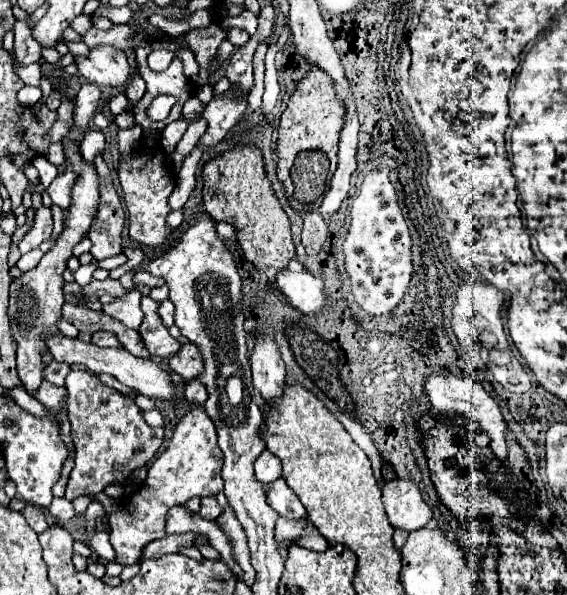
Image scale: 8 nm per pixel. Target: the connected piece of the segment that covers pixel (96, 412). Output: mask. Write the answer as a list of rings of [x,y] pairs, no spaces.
[[[72,371],[66,377],[66,391],[68,391],[68,417],[72,423],[72,439],[76,447],[76,465],[72,469],[66,495],[64,495],[68,501],[74,501],[80,495],[98,495],[104,491],[104,487],[112,483],[126,483],[128,475],[134,469],[148,465],[150,459],[158,453],[164,441],[164,429],[148,427],[140,407],[132,399],[124,397],[120,391],[112,387],[106,387],[88,371]]]

